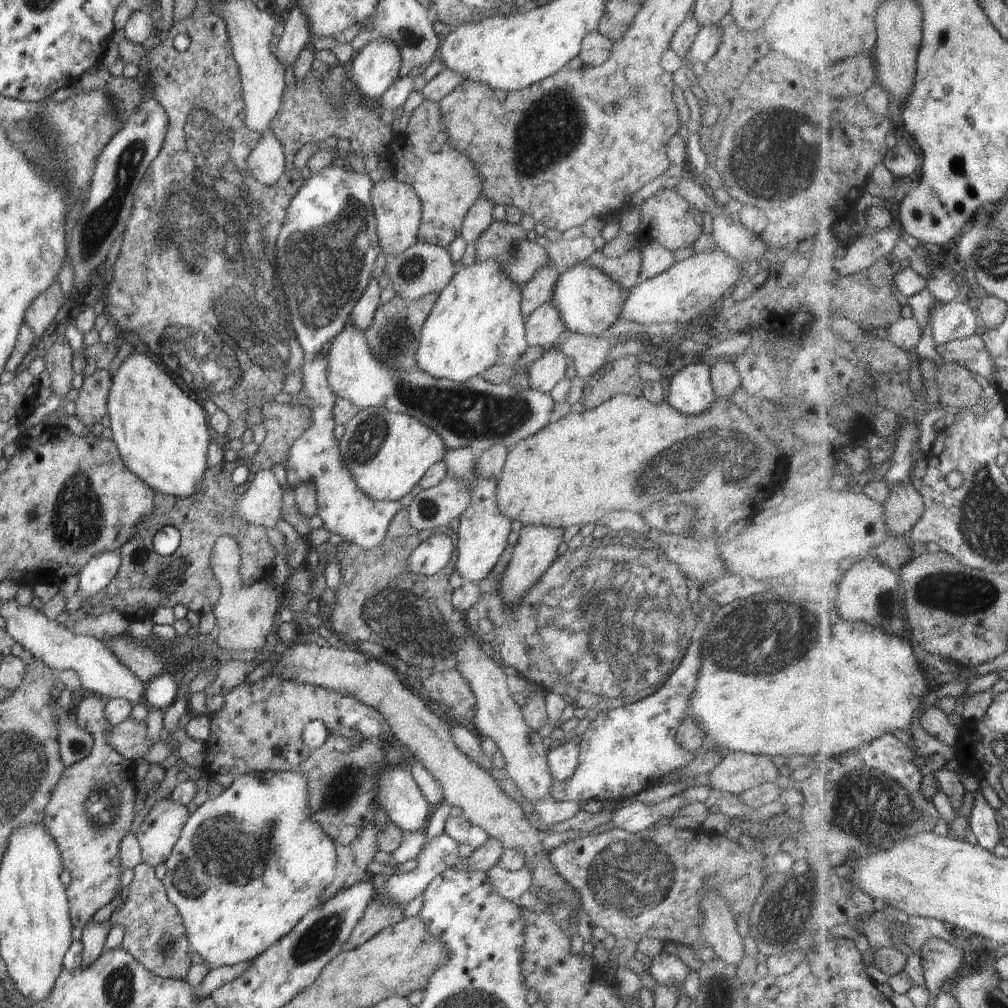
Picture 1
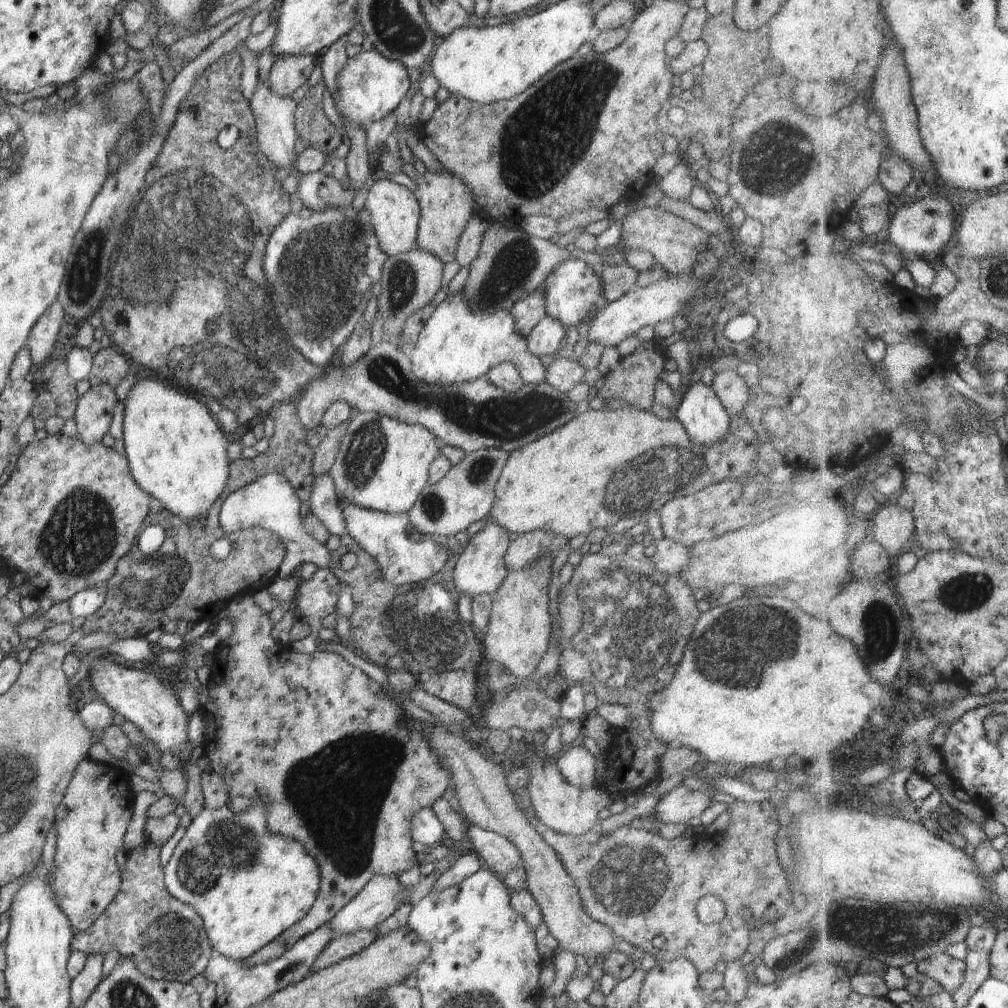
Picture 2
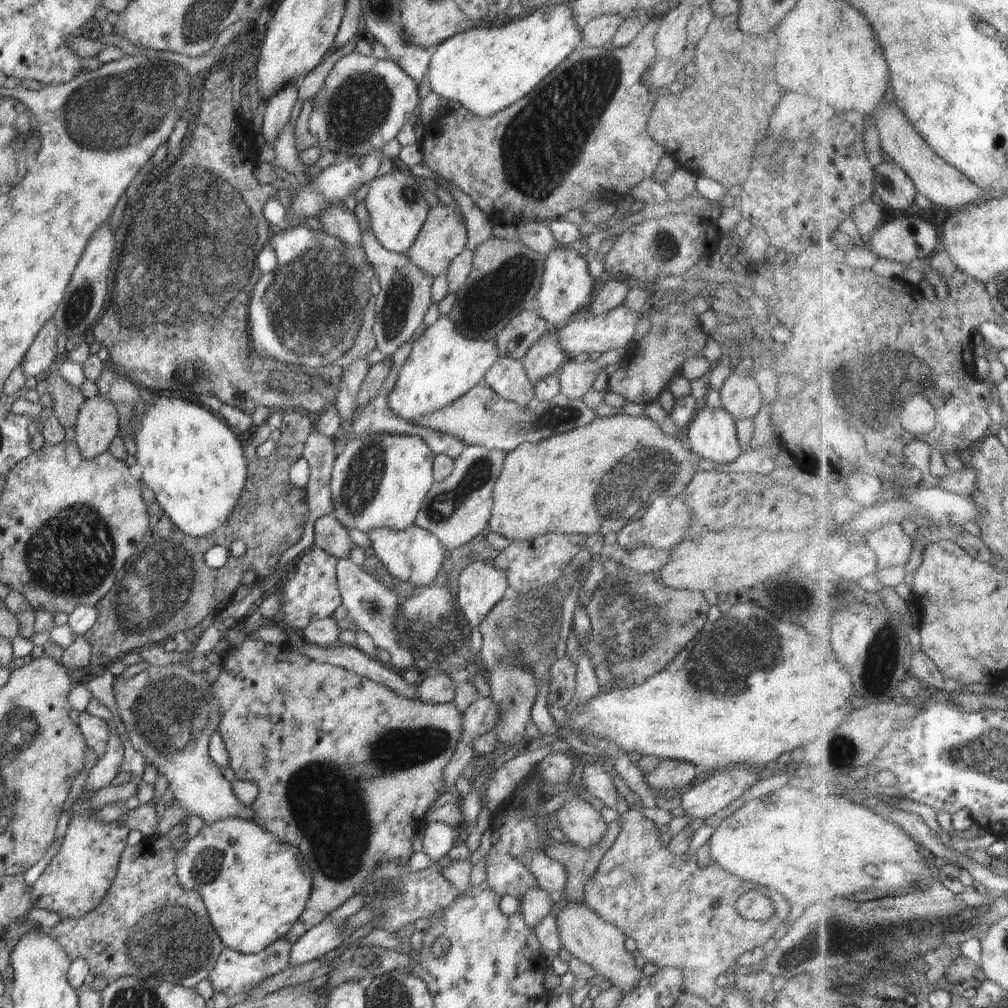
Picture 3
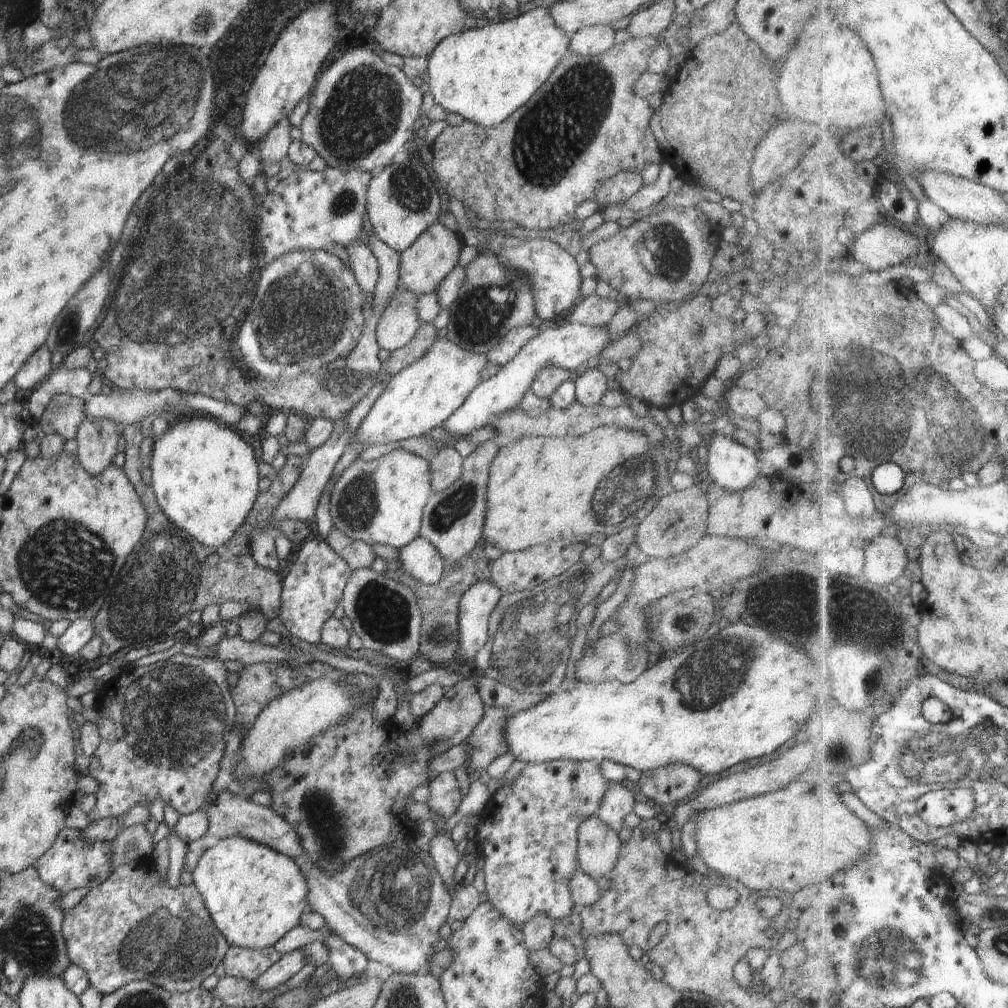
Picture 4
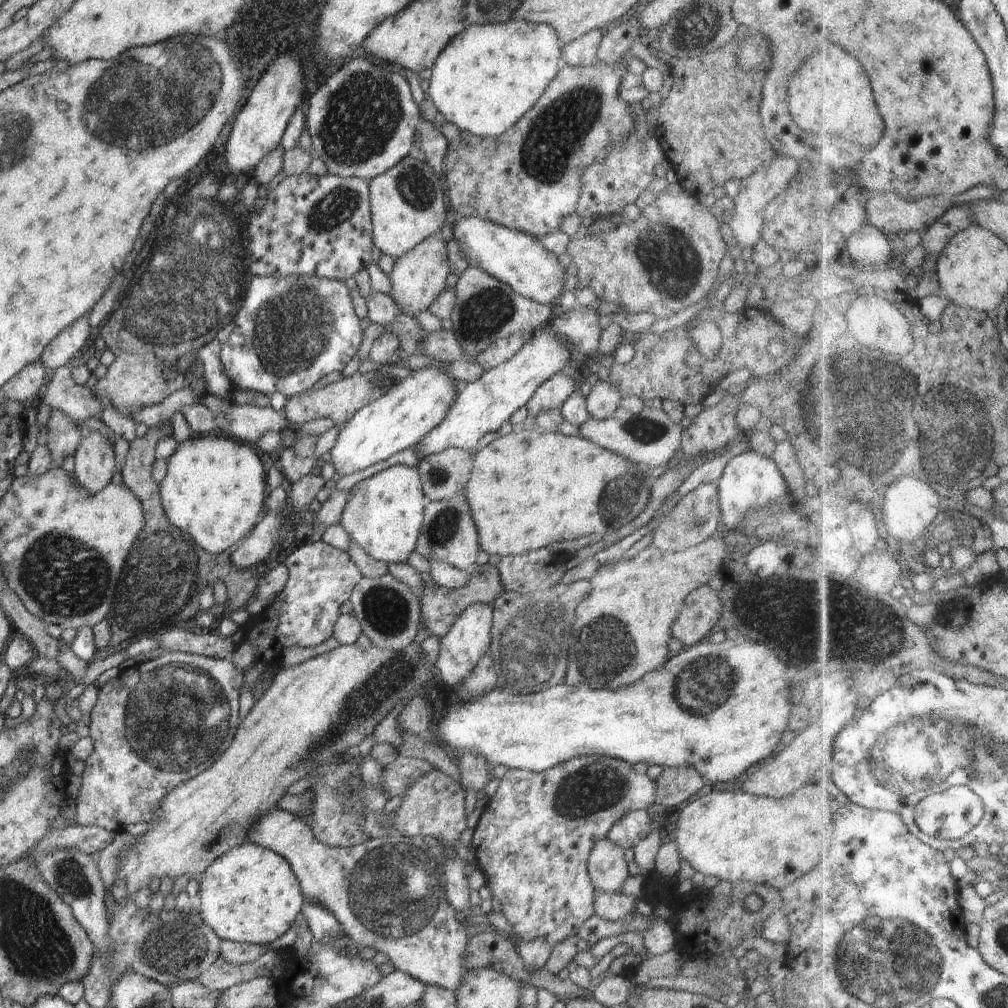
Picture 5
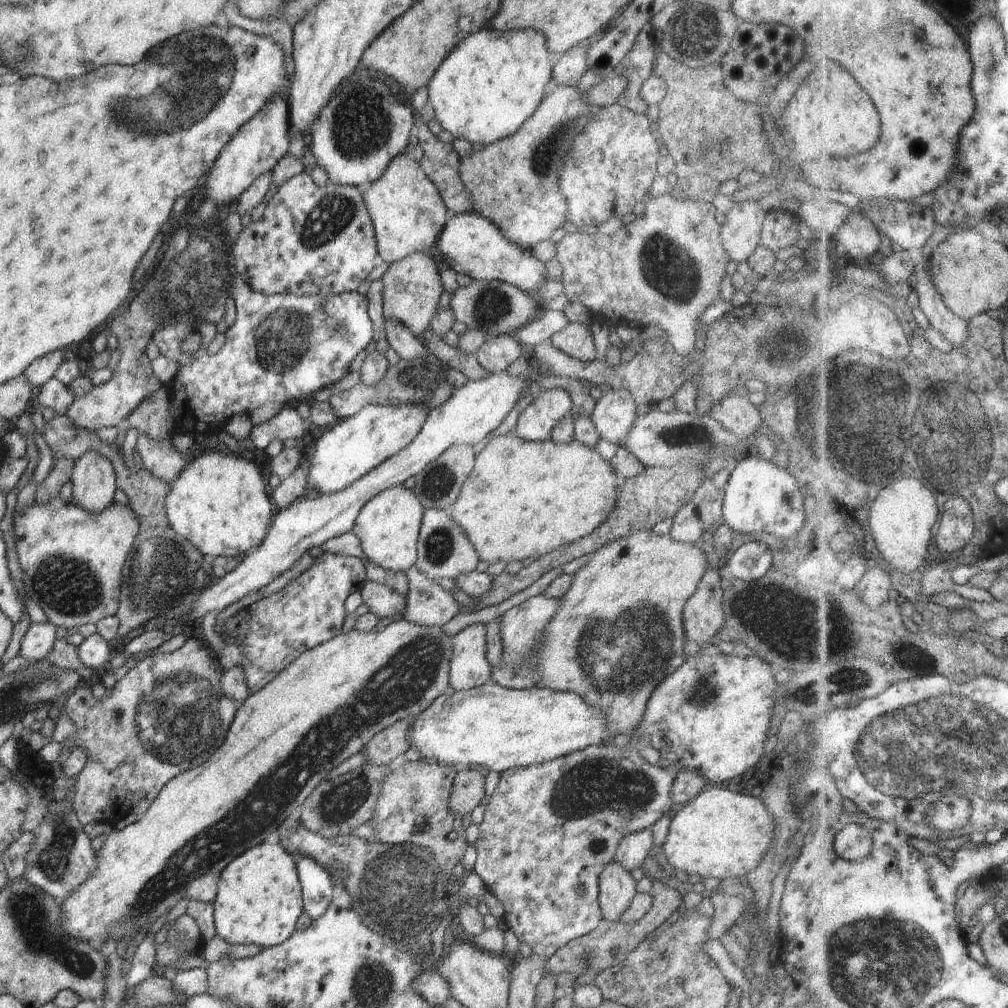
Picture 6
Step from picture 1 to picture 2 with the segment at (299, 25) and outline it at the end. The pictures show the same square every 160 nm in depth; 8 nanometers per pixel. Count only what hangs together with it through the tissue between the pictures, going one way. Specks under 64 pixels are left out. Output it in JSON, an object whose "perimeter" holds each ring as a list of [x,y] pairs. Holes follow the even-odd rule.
{"perimeter":[[[278,56],[268,76],[268,86],[274,94],[291,98],[300,86],[307,84],[316,65],[314,56]]]}

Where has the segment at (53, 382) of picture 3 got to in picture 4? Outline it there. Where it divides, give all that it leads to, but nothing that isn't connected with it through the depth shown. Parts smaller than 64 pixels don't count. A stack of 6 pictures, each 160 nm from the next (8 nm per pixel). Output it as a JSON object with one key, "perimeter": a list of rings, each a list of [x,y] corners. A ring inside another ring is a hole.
{"perimeter":[[[58,393],[46,405],[36,426],[46,435],[56,433],[68,440],[76,438],[78,427],[86,415],[84,398]]]}

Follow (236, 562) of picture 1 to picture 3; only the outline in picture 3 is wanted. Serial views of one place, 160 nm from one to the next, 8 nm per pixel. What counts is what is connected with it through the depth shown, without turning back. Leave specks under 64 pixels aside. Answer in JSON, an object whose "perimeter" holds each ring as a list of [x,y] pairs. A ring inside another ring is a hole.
{"perimeter":[[[266,635],[266,637],[262,637],[261,639],[257,640],[246,639],[241,644],[237,644],[234,647],[230,646],[228,654],[220,664],[219,676],[217,678],[217,681],[215,681],[211,686],[211,691],[213,694],[213,698],[217,701],[220,713],[220,720],[217,724],[217,733],[220,734],[222,740],[224,741],[224,744],[226,744],[226,750],[228,750],[229,766],[234,771],[236,779],[254,783],[259,790],[256,800],[249,806],[251,808],[251,811],[253,812],[254,822],[260,828],[263,828],[265,831],[268,831],[270,834],[272,834],[272,836],[275,836],[279,841],[295,846],[301,852],[304,860],[306,860],[308,866],[311,868],[311,875],[313,878],[312,892],[310,893],[306,908],[300,915],[300,918],[292,925],[292,928],[288,931],[288,934],[285,934],[287,943],[292,948],[293,944],[296,944],[296,942],[298,942],[300,938],[302,938],[304,934],[308,932],[308,930],[314,928],[317,924],[320,924],[320,922],[322,922],[329,914],[332,914],[332,912],[336,910],[336,908],[342,906],[342,904],[344,904],[346,900],[350,900],[350,898],[357,894],[361,889],[364,891],[363,887],[365,886],[365,883],[371,880],[375,869],[381,863],[383,863],[384,861],[391,861],[394,867],[396,866],[396,864],[398,864],[398,868],[404,867],[405,865],[409,864],[410,857],[414,853],[412,850],[412,836],[414,834],[414,824],[416,824],[416,819],[424,818],[427,814],[427,811],[434,803],[435,799],[447,792],[447,786],[445,785],[445,780],[443,779],[443,772],[445,771],[446,765],[450,762],[450,759],[454,754],[456,745],[460,740],[463,725],[463,714],[460,714],[458,712],[458,710],[453,705],[453,702],[431,705],[428,703],[423,703],[422,701],[418,701],[416,699],[410,700],[404,698],[403,696],[400,696],[399,694],[396,694],[387,686],[378,684],[377,682],[371,681],[369,678],[350,672],[344,667],[332,666],[328,663],[317,663],[315,660],[312,660],[305,654],[297,651],[295,647],[290,644],[290,642],[287,642],[282,638],[279,638],[278,641],[276,641],[276,638],[273,637],[273,635]]]}

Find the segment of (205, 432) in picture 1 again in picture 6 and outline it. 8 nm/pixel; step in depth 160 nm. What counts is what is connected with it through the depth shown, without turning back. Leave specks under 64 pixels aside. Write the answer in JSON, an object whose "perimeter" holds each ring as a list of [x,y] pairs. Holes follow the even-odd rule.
{"perimeter":[[[204,450],[170,485],[165,511],[172,529],[210,559],[244,555],[260,546],[272,522],[271,498],[257,465],[244,457]]]}

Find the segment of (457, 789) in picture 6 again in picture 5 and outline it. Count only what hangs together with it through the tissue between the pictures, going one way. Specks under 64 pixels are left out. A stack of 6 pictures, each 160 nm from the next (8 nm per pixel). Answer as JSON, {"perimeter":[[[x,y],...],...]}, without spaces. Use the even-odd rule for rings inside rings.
{"perimeter":[[[464,751],[458,760],[459,772],[462,776],[460,784],[466,792],[466,788],[475,788],[477,791],[484,789],[491,780],[490,763],[478,753]]]}

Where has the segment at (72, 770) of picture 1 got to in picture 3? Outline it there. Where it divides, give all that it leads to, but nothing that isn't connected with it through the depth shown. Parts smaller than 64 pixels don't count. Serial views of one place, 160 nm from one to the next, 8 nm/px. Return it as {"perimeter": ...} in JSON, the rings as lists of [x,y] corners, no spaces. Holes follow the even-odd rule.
{"perimeter":[[[88,791],[71,806],[71,819],[63,842],[50,864],[31,886],[31,906],[56,912],[61,920],[79,919],[91,913],[103,899],[115,879],[120,855],[127,845],[130,829],[120,821],[103,823],[95,817],[90,798],[96,792]]]}

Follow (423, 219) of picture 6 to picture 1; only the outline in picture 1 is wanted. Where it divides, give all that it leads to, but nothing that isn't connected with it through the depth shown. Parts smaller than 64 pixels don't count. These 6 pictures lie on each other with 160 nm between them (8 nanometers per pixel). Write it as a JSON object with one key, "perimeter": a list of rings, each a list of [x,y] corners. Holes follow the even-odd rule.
{"perimeter":[[[395,178],[380,181],[372,188],[371,202],[376,216],[380,247],[386,256],[398,256],[418,242],[417,233],[421,220],[421,204],[416,192],[412,190],[412,186],[408,186],[408,184]]]}

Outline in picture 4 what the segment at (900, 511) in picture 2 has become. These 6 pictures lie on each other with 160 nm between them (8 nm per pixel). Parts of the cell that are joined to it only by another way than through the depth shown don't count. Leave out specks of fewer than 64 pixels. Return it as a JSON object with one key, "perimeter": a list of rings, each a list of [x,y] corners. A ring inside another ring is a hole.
{"perimeter":[[[879,534],[866,549],[866,574],[878,586],[898,582],[906,566],[908,552],[900,537],[894,534]]]}

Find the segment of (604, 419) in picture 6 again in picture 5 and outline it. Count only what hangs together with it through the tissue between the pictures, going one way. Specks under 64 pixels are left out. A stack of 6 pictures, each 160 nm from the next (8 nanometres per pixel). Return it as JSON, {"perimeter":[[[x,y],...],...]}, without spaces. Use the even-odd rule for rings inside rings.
{"perimeter":[[[599,381],[591,386],[590,393],[585,396],[586,408],[590,415],[597,419],[608,418],[619,407],[620,394],[608,381]]]}

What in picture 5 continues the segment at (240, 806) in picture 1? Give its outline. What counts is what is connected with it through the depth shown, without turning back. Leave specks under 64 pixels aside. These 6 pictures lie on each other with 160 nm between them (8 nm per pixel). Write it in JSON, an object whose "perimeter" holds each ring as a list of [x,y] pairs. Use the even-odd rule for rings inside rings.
{"perimeter":[[[244,841],[216,857],[198,879],[199,893],[196,904],[202,920],[221,938],[235,943],[266,946],[278,940],[298,918],[306,904],[300,883],[289,862],[269,848]]]}

